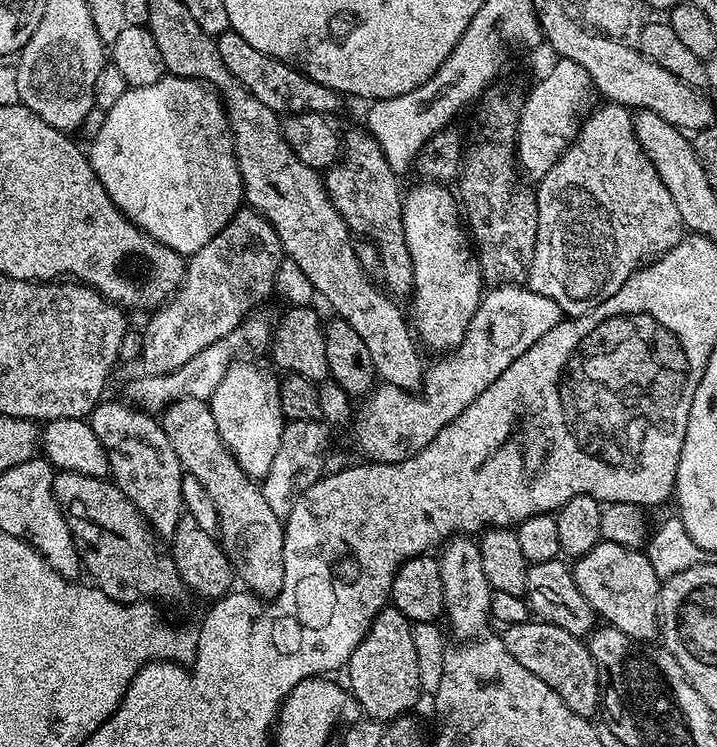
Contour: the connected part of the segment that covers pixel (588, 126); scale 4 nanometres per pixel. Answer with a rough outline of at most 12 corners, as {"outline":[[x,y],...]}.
{"outline":[[604,102],[535,189],[526,284],[568,318],[686,232]]}

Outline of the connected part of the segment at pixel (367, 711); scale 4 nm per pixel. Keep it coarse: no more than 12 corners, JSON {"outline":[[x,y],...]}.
{"outline":[[385,606],[350,655],[346,684],[369,720],[422,699],[412,625]]}

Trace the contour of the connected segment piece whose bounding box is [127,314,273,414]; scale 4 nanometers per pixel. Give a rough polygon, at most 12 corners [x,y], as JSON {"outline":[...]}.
{"outline":[[253,314],[177,372],[133,375],[127,399],[153,414],[211,401],[237,358],[265,351],[273,325]]}

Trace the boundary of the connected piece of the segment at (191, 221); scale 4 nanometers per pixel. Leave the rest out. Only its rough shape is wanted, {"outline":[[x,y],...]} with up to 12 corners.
{"outline":[[199,80],[129,88],[91,137],[114,206],[185,258],[245,203]]}

